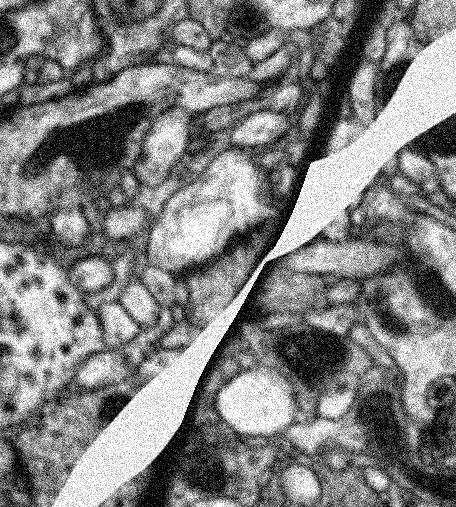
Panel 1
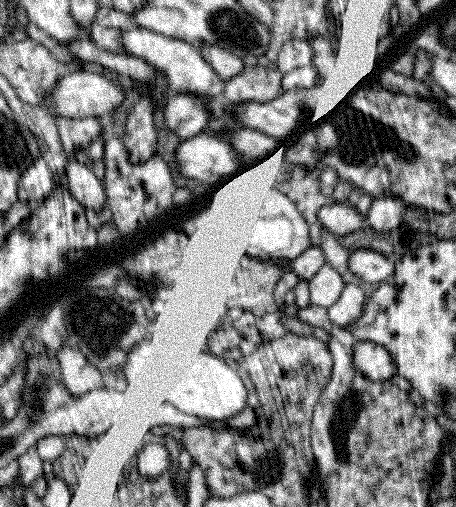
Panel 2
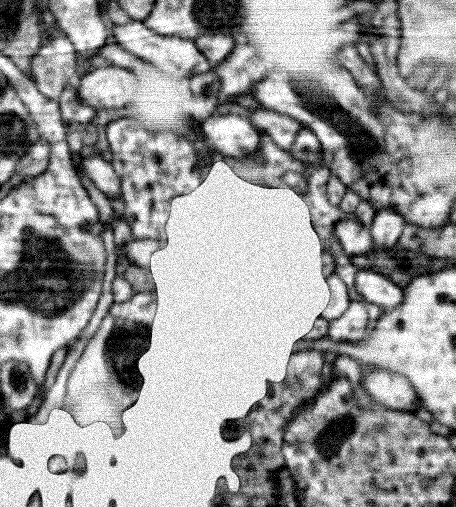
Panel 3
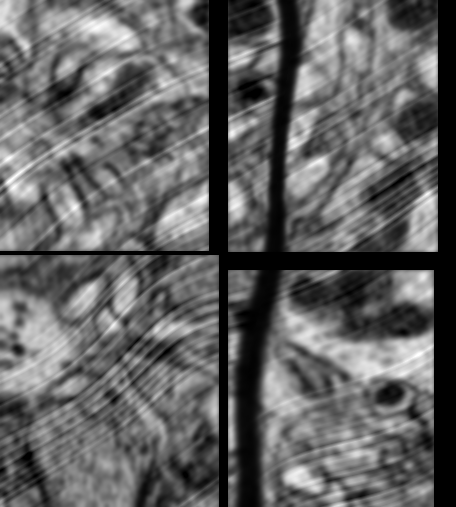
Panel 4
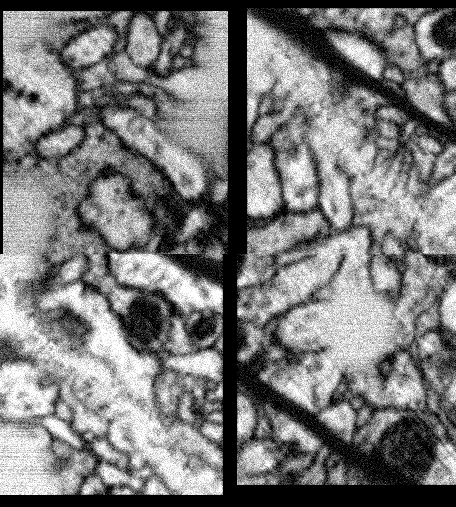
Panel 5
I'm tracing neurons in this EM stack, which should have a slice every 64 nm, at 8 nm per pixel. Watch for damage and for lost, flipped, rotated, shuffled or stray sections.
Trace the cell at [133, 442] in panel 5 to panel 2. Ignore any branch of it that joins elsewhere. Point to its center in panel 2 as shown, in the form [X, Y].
[78, 375]

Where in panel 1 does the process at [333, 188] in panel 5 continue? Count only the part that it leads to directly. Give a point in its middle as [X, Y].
[70, 227]

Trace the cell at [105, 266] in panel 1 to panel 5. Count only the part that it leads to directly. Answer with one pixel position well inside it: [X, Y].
[95, 46]

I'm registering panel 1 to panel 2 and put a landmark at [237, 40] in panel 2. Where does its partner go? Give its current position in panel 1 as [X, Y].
[246, 30]

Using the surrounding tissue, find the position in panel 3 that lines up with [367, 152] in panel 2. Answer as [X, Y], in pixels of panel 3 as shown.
[370, 170]

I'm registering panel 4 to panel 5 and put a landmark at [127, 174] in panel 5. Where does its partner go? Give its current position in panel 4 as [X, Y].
[114, 423]

